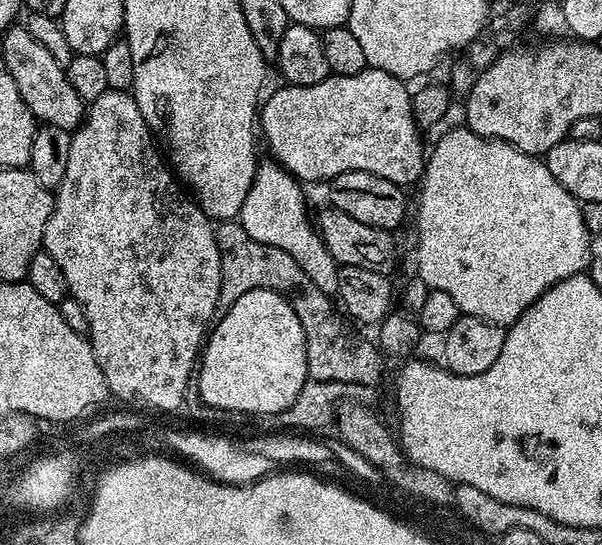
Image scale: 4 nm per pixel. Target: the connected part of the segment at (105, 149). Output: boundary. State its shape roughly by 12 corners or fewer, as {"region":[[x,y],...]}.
{"region":[[131,93],[71,131],[42,248],[109,395],[176,410],[216,226]]}

